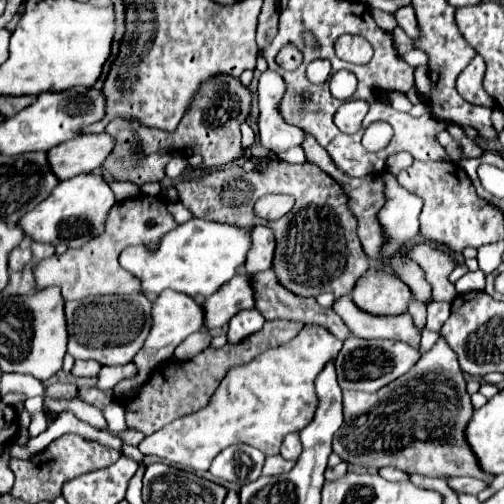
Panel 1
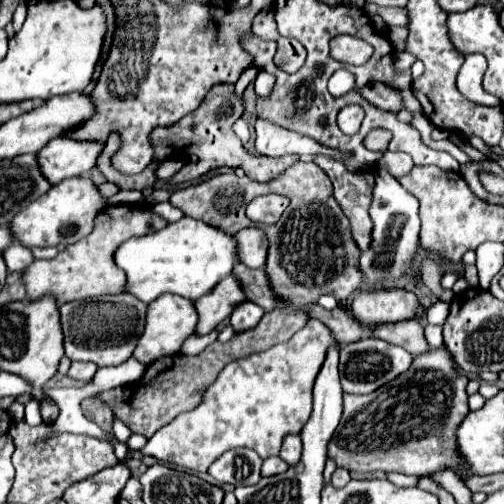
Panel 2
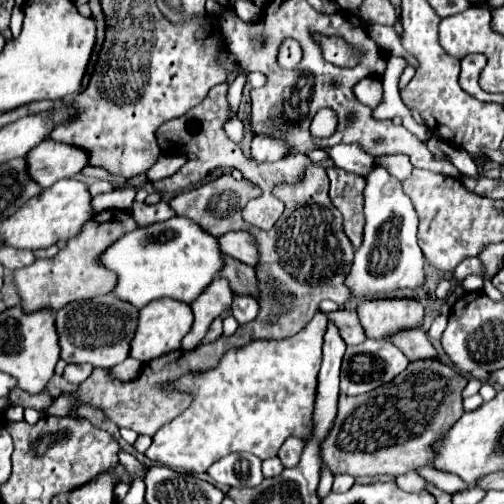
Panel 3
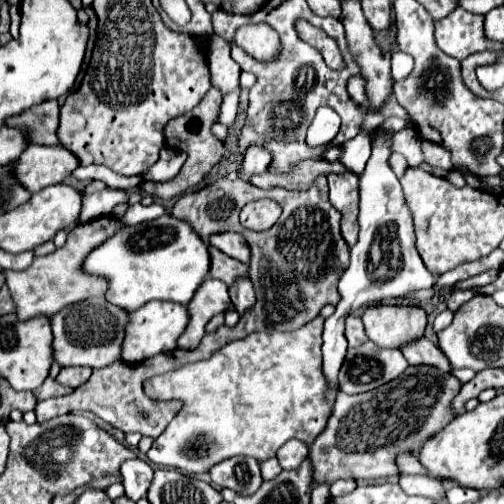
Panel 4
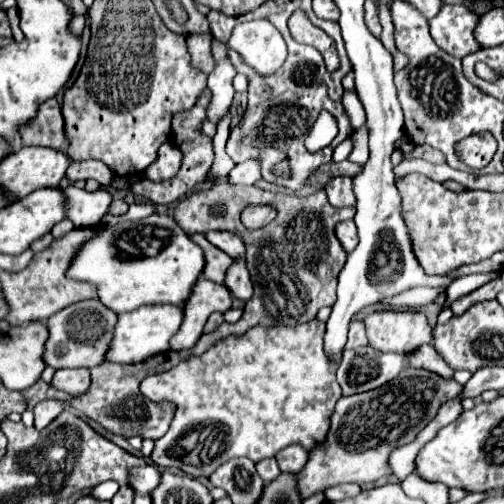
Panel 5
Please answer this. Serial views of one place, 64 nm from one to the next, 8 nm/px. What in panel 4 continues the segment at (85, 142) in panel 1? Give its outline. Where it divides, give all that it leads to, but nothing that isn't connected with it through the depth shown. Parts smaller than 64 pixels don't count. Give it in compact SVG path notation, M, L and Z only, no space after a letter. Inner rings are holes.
M30 144L24 152L10 164L12 176L26 188L30 194L60 184L72 170L78 166L78 160L64 146L38 146Z

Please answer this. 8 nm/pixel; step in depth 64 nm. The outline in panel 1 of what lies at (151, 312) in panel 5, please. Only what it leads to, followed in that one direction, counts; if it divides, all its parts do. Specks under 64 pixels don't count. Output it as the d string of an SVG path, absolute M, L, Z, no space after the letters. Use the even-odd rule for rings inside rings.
M164 290L154 306L152 306L152 328L150 328L150 334L144 342L144 346L140 348L140 352L134 356L134 364L138 369L136 377L125 379L118 383L113 389L113 395L115 398L124 398L124 396L132 396L139 392L142 384L148 381L148 376L152 372L152 368L160 366L162 362L166 362L168 358L174 356L174 350L176 346L186 340L192 332L198 332L202 330L202 320L204 320L204 312L200 308L200 304L186 296L186 294L180 294L180 292L174 292L174 290Z

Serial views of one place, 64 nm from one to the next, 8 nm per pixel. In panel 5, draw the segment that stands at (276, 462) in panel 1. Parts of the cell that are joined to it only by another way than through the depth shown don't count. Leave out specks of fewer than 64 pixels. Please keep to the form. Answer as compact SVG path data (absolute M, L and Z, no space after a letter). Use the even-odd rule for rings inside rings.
M274 458L260 460L260 462L256 464L256 472L258 472L258 476L260 476L266 484L270 484L272 480L276 480L276 476L280 476L280 468L278 468L278 464L276 464Z

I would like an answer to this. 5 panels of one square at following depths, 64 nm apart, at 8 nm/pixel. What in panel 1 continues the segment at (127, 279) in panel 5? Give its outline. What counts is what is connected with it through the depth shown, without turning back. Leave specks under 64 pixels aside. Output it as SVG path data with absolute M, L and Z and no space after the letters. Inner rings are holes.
M192 218L184 224L178 224L176 230L168 232L168 236L162 236L156 250L144 248L142 244L124 248L124 252L120 254L120 266L140 280L140 290L150 300L168 288L202 300L214 294L224 282L228 282L236 274L236 268L244 264L248 250L250 228L236 228L228 224Z

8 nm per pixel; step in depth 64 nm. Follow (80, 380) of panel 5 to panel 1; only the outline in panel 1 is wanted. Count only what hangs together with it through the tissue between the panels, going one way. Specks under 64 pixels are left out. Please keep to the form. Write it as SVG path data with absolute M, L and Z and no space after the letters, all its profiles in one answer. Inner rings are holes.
M76 360L74 362L74 368L72 368L72 374L74 376L86 376L86 378L92 378L96 376L100 370L100 364L94 362L94 360Z

